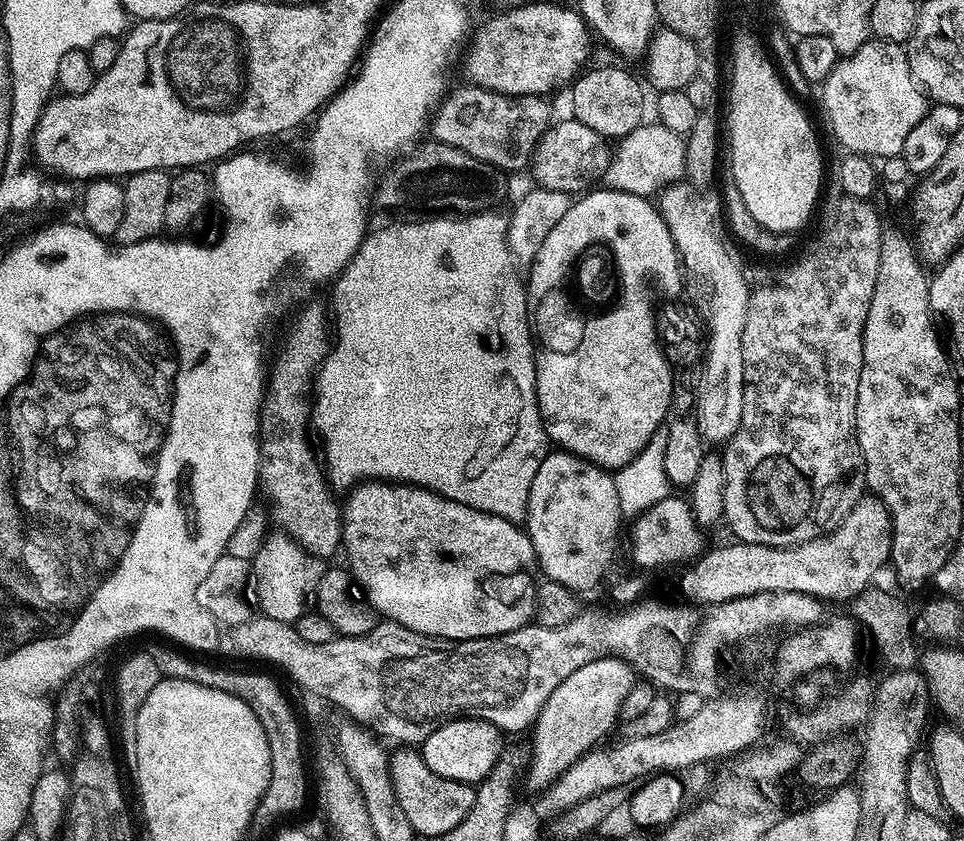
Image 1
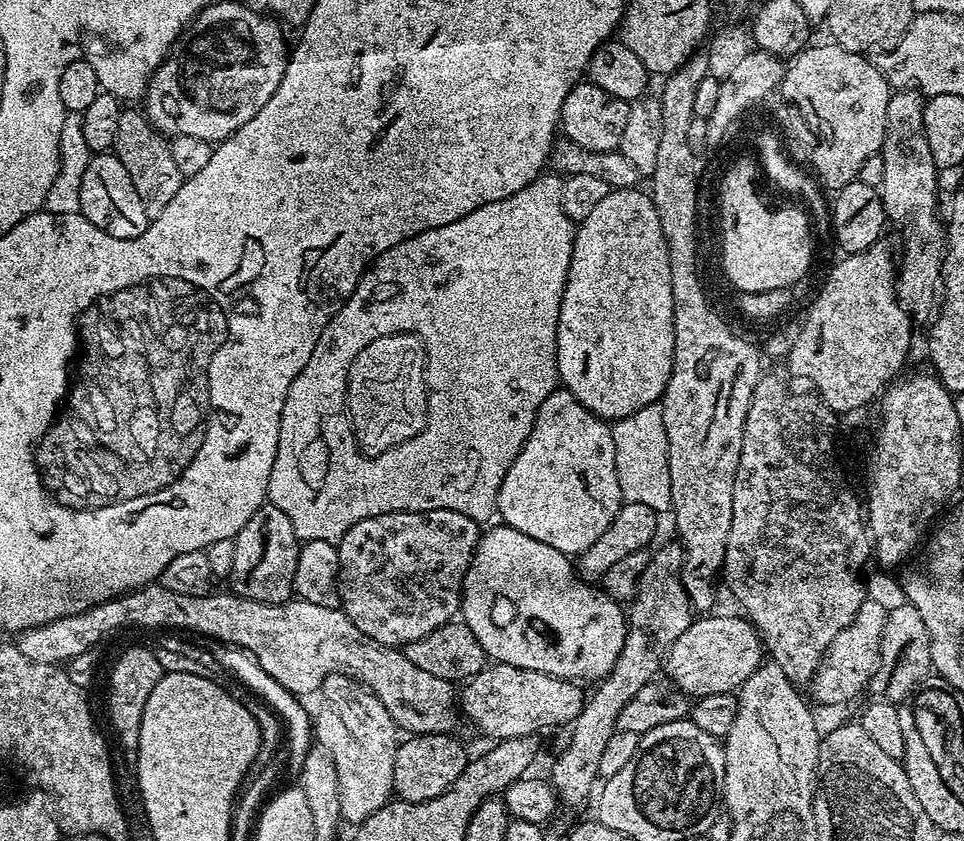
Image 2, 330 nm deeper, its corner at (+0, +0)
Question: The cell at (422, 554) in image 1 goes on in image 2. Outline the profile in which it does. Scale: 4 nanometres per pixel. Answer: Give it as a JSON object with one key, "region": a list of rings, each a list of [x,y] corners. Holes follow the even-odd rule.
{"region":[[[507,526],[492,528],[476,543],[476,554],[460,590],[458,607],[462,621],[481,644],[485,657],[498,664],[538,670],[573,682],[599,682],[610,674],[624,645],[626,612],[617,601],[601,594],[578,575],[573,561],[554,546]]]}

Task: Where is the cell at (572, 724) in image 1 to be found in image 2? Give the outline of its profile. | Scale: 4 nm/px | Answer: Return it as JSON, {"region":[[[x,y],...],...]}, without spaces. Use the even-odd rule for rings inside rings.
{"region":[[[704,614],[693,619],[686,634],[674,642],[666,657],[667,679],[688,698],[735,693],[762,663],[760,634],[743,615],[712,615]]]}

